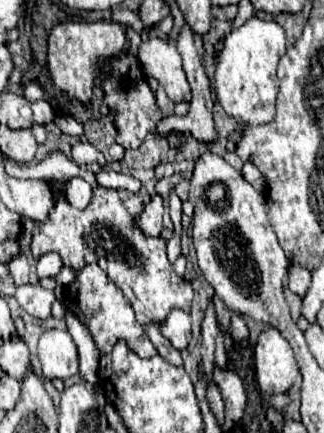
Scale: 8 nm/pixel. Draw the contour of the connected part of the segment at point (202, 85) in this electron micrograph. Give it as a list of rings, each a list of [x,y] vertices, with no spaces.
[[[185,24],[177,36],[177,50],[183,58],[183,70],[187,74],[187,80],[191,84],[191,92],[193,92],[193,98],[191,98],[191,108],[189,108],[189,114],[187,116],[167,116],[163,118],[157,126],[155,126],[155,138],[163,138],[167,136],[169,132],[187,132],[191,134],[195,140],[199,142],[213,142],[217,138],[217,130],[213,126],[213,98],[211,98],[211,88],[209,88],[209,78],[203,70],[203,64],[201,64],[201,58],[197,56],[197,50],[195,50],[195,44],[193,44],[193,32],[191,28]]]

